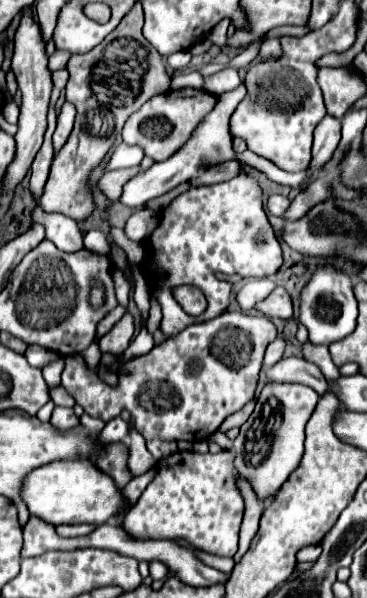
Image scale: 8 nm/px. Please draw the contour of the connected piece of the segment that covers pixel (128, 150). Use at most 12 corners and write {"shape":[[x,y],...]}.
{"shape":[[118,144],[108,170],[138,166],[144,150]]}

